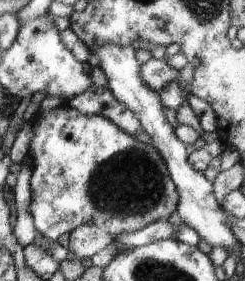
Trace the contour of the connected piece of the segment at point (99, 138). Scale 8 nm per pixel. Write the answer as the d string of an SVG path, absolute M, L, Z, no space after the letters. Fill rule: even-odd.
M60 105L42 112L42 115L37 118L38 123L35 127L35 134L29 144L27 156L32 157L32 174L30 179L31 203L29 204L29 212L33 216L34 226L40 235L43 235L50 241L57 241L61 234L69 234L77 227L82 225L95 225L97 228L109 233L113 238L117 237L122 232L133 232L145 228L153 221L164 221L176 212L179 195L177 187L171 182L169 172L167 172L166 162L163 157L157 152L157 149L148 143L142 143L136 137L123 132L122 128L113 124L111 119L105 118L101 115L84 115L78 109L69 106Z

